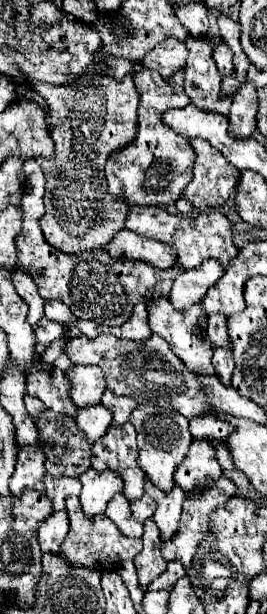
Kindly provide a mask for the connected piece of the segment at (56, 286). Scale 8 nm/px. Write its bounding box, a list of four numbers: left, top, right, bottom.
[16,159,154,327]

